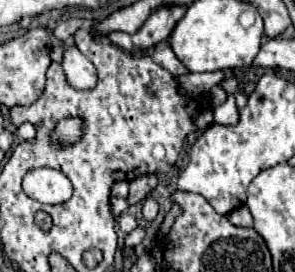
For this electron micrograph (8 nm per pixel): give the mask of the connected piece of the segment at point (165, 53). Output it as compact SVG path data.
M161 41L159 45L155 45L155 53L153 53L153 61L167 67L173 75L187 75L187 67L183 67L183 63L179 63L179 59L175 57L175 53L171 51L169 41Z

